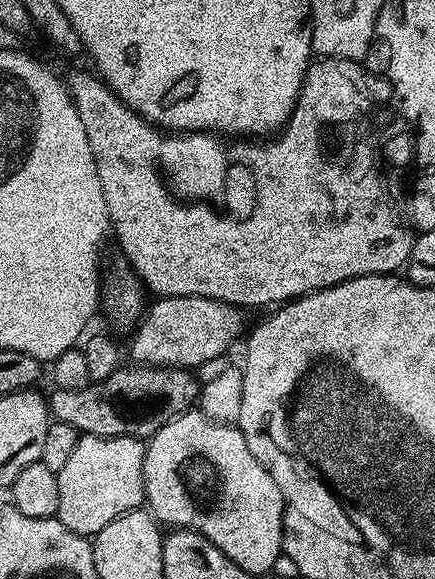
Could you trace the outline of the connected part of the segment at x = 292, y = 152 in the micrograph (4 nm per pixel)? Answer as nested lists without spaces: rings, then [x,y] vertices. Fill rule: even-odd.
[[[327,56],[317,58],[309,65],[305,71],[305,77],[301,83],[301,92],[297,95],[297,104],[293,108],[293,113],[288,124],[280,129],[276,137],[277,152],[285,156],[281,164],[285,164],[285,176],[293,176],[289,180],[289,192],[285,192],[285,200],[297,200],[297,204],[285,204],[289,212],[285,212],[285,224],[277,224],[277,244],[281,244],[281,252],[257,252],[257,244],[265,240],[265,232],[261,232],[261,224],[229,224],[229,220],[217,220],[213,212],[205,212],[205,208],[177,208],[169,196],[165,196],[165,188],[157,184],[157,172],[153,172],[153,127],[148,120],[144,120],[138,112],[132,112],[120,98],[115,95],[109,85],[101,79],[100,75],[89,72],[73,72],[67,76],[67,87],[70,96],[73,97],[73,104],[79,110],[79,118],[83,118],[83,130],[87,133],[87,142],[91,142],[91,154],[95,158],[95,170],[99,170],[99,182],[103,186],[103,198],[109,211],[109,223],[112,235],[117,235],[117,244],[121,247],[121,252],[126,256],[128,267],[136,272],[141,278],[142,285],[150,293],[158,297],[163,296],[202,296],[212,300],[222,300],[228,304],[235,304],[242,310],[248,308],[261,308],[264,304],[269,306],[280,306],[290,300],[296,300],[298,296],[305,296],[308,292],[318,292],[321,288],[330,288],[336,284],[342,284],[345,280],[359,278],[360,276],[380,276],[382,274],[393,274],[404,269],[409,263],[409,255],[413,249],[415,232],[407,223],[407,220],[397,220],[397,212],[393,212],[393,204],[385,200],[385,192],[381,192],[381,184],[377,184],[377,176],[373,176],[373,160],[369,160],[369,143],[367,142],[367,130],[365,128],[365,112],[367,111],[367,98],[365,91],[370,87],[365,80],[365,72],[362,65],[356,60],[347,58],[335,58]]]

